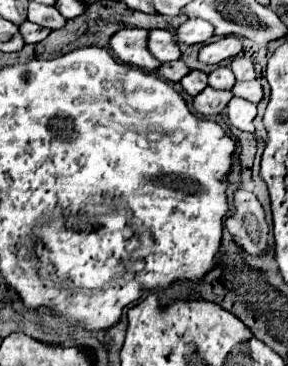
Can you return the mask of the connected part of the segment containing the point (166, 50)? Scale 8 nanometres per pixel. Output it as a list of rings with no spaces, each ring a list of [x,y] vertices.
[[[151,30],[149,32],[149,50],[161,62],[173,62],[181,58],[181,50],[167,30]]]

